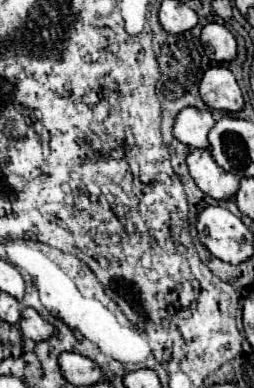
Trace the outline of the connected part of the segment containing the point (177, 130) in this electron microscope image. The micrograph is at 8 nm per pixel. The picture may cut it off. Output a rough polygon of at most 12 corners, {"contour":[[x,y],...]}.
{"contour":[[189,106],[177,114],[173,134],[189,148],[209,148],[215,120]]}

